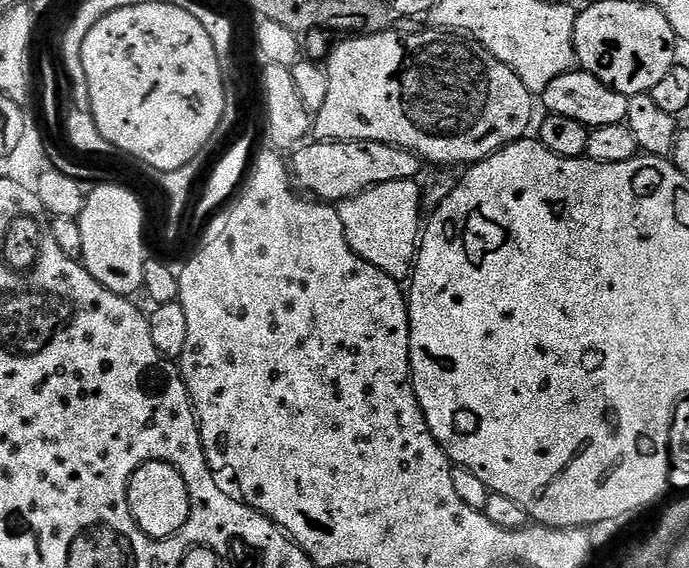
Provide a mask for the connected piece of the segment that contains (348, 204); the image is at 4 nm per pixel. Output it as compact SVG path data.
M416 180L386 182L343 201L338 211L350 250L390 278L404 282L412 275L422 235L422 201Z

